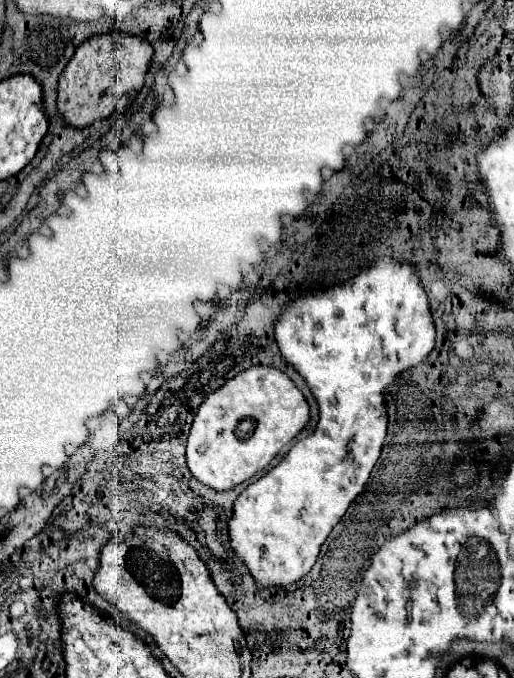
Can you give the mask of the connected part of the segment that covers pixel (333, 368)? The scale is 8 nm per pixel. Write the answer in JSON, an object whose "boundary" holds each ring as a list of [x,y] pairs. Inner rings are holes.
{"boundary":[[[382,257],[382,259],[378,259],[376,265],[372,265],[368,269],[362,269],[356,277],[352,277],[348,281],[336,283],[336,285],[325,287],[320,289],[320,291],[306,291],[306,293],[294,297],[284,307],[284,311],[280,313],[280,317],[278,317],[278,321],[274,325],[274,331],[276,331],[276,343],[278,343],[284,359],[296,367],[296,371],[306,379],[308,387],[312,389],[314,397],[318,399],[320,421],[318,421],[318,427],[316,427],[316,431],[312,435],[308,435],[306,439],[298,441],[274,469],[270,469],[256,483],[248,485],[240,493],[240,497],[236,499],[236,503],[234,503],[234,513],[232,513],[232,519],[228,523],[232,547],[234,547],[236,555],[246,563],[246,567],[250,569],[250,573],[254,575],[254,579],[262,587],[268,587],[268,585],[290,585],[290,583],[298,581],[302,575],[306,575],[314,567],[318,551],[320,551],[320,545],[326,541],[326,537],[332,531],[332,527],[344,517],[348,505],[360,495],[360,491],[364,489],[364,485],[366,485],[366,481],[370,477],[372,467],[376,465],[376,461],[380,457],[380,451],[382,451],[382,445],[384,445],[384,437],[386,437],[386,423],[388,423],[386,405],[384,405],[384,397],[386,397],[388,385],[394,381],[394,377],[400,371],[404,371],[404,369],[408,369],[412,365],[418,365],[434,349],[434,341],[436,341],[436,327],[434,327],[428,295],[426,295],[426,291],[422,287],[422,281],[420,281],[418,273],[416,273],[416,267],[412,263],[408,263],[408,261],[396,261],[394,257]]]}

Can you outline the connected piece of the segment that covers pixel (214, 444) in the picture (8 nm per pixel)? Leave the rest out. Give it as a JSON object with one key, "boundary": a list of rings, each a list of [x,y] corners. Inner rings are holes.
{"boundary":[[[254,365],[226,381],[198,407],[186,447],[188,469],[216,491],[232,489],[262,471],[308,419],[310,405],[296,383],[276,367]]]}

